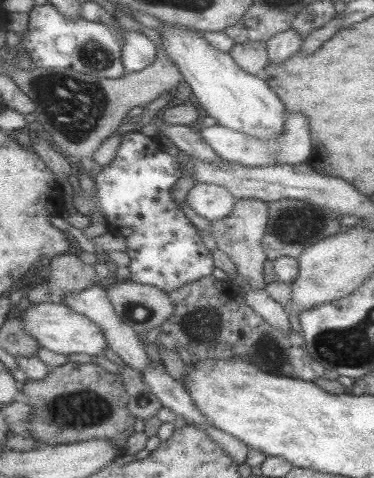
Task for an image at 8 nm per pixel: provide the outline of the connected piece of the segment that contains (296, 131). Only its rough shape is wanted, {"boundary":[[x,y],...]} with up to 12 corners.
{"boundary":[[291,115],[268,140],[222,126],[201,134],[223,159],[247,167],[310,163],[311,125]]}

